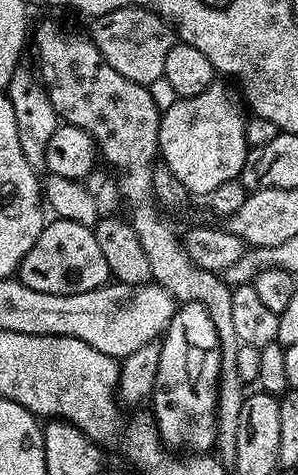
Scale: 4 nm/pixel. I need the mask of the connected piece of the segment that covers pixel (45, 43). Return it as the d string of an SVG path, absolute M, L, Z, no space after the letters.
M42 21L38 30L32 33L32 49L34 45L34 57L38 80L46 90L52 107L55 108L59 118L67 125L75 125L93 139L101 160L107 161L112 168L118 169L118 189L130 200L130 213L128 220L134 229L134 236L138 238L140 247L144 247L144 255L152 267L151 282L174 296L175 302L185 303L195 301L200 303L208 311L212 323L216 327L216 333L222 347L222 366L220 367L220 379L218 380L218 440L216 442L216 453L219 458L232 459L236 455L236 431L240 427L240 407L244 400L244 382L236 371L236 351L239 343L236 339L236 331L232 320L232 295L234 289L227 285L225 280L217 273L204 271L188 255L186 246L180 233L177 233L168 222L163 212L156 204L153 193L153 171L154 164L159 160L158 136L160 135L160 123L162 114L154 102L147 86L140 83L132 83L132 79L124 79L120 71L108 67L104 55L96 47L96 43L85 32L73 33L54 21Z

